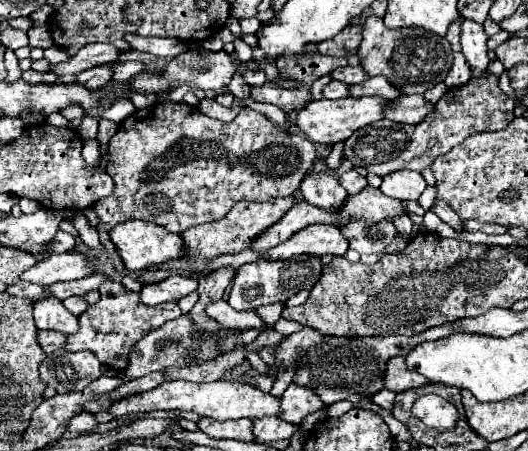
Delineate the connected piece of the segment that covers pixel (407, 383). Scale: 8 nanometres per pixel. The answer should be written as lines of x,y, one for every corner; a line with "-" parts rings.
393,357
393,361
389,361
387,371
385,371
385,387
399,393
399,391
407,391
407,389
417,389
429,385
429,381
417,373
417,371
409,371
405,365
405,357

